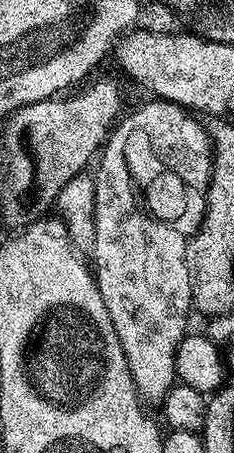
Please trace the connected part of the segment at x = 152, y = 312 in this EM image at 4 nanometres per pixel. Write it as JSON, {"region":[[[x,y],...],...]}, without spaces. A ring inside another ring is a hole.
{"region":[[[117,133],[109,134],[99,152],[95,167],[96,240],[91,258],[96,259],[96,284],[102,293],[102,301],[106,301],[106,313],[110,313],[110,321],[114,321],[114,333],[118,333],[118,341],[122,341],[122,353],[126,353],[136,392],[140,394],[141,400],[160,401],[177,382],[176,350],[189,330],[188,314],[193,314],[194,311],[192,274],[188,271],[186,239],[174,229],[170,229],[170,225],[166,225],[164,220],[154,219],[145,213],[140,206],[136,191],[129,188],[128,172],[125,171],[124,157],[120,153],[120,136]]]}

